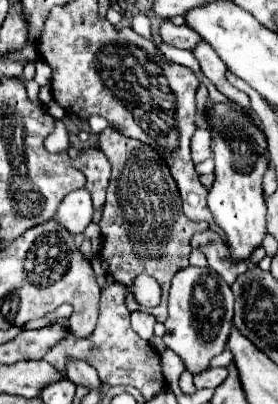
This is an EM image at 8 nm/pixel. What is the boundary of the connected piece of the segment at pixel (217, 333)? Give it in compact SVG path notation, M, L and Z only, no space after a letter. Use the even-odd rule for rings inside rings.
M186 267L180 269L172 279L170 301L168 301L168 319L164 343L178 357L182 357L190 373L200 373L208 369L208 363L214 355L222 353L226 347L226 337L232 327L232 305L234 295L230 285L222 275L210 271L208 267Z

